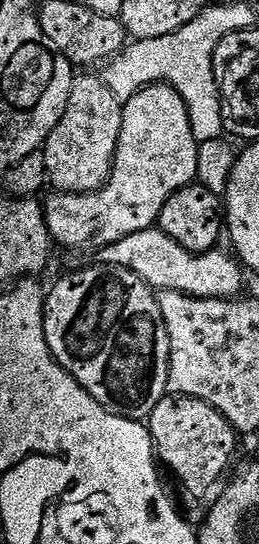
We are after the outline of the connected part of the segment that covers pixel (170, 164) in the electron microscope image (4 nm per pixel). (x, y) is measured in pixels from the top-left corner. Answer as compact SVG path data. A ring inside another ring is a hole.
M154 83L151 87L140 89L140 93L133 95L122 108L118 148L106 184L99 191L90 191L86 195L54 193L50 200L45 200L46 224L51 240L70 251L98 253L124 237L132 237L132 233L140 233L155 226L164 205L168 205L168 197L197 180L198 148L199 142L192 133L188 109L180 93L176 93L176 89L166 83Z

